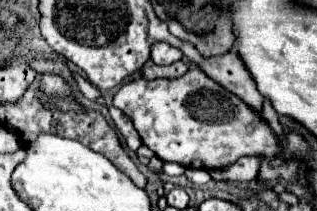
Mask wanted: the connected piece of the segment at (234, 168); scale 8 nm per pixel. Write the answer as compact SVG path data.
M247 156L247 158L239 158L239 162L233 162L231 166L227 166L227 170L209 170L209 174L211 174L213 180L251 182L251 180L257 178L261 162L263 162L263 158Z

